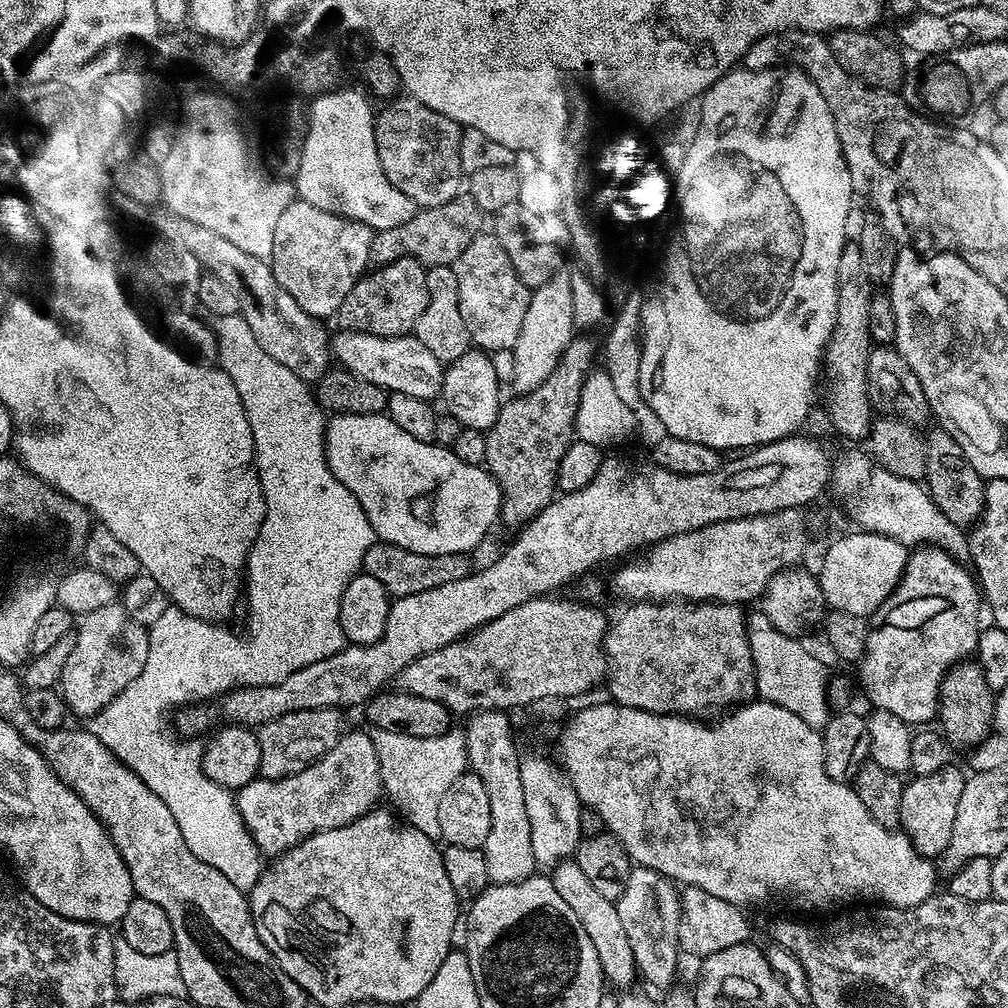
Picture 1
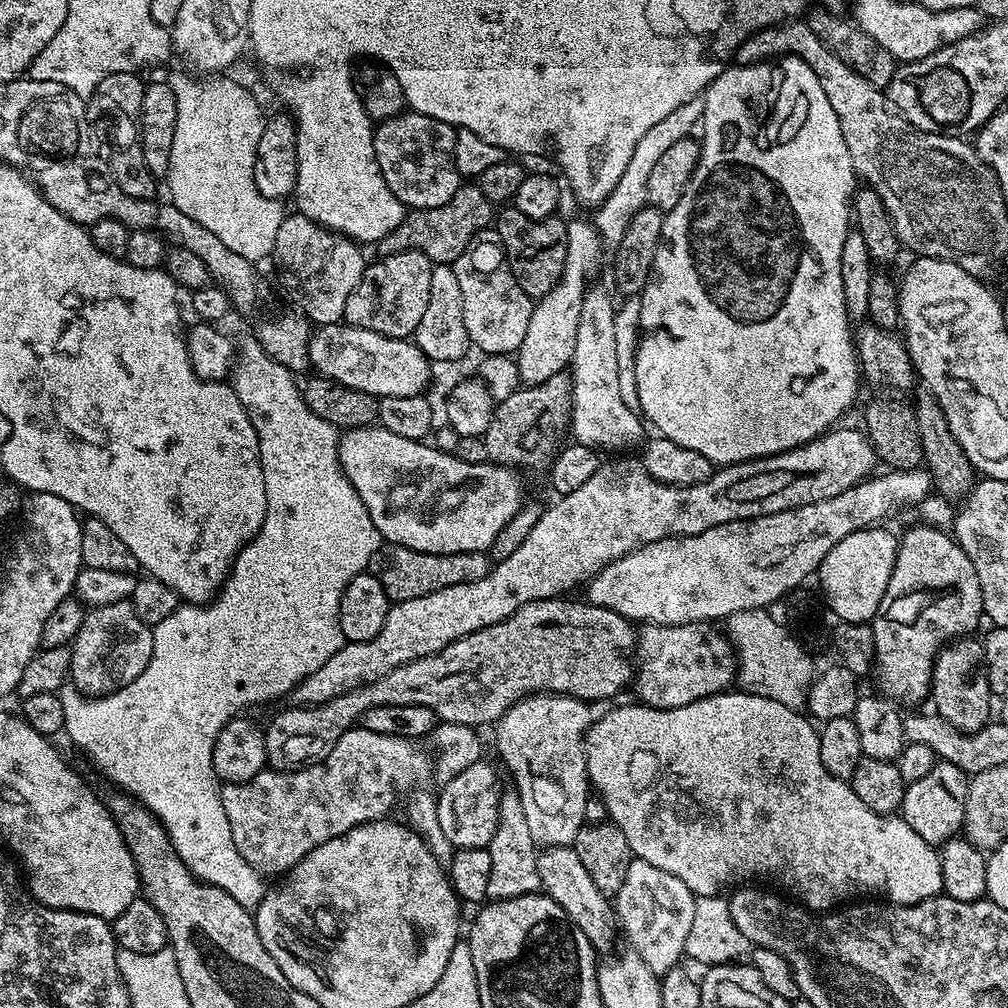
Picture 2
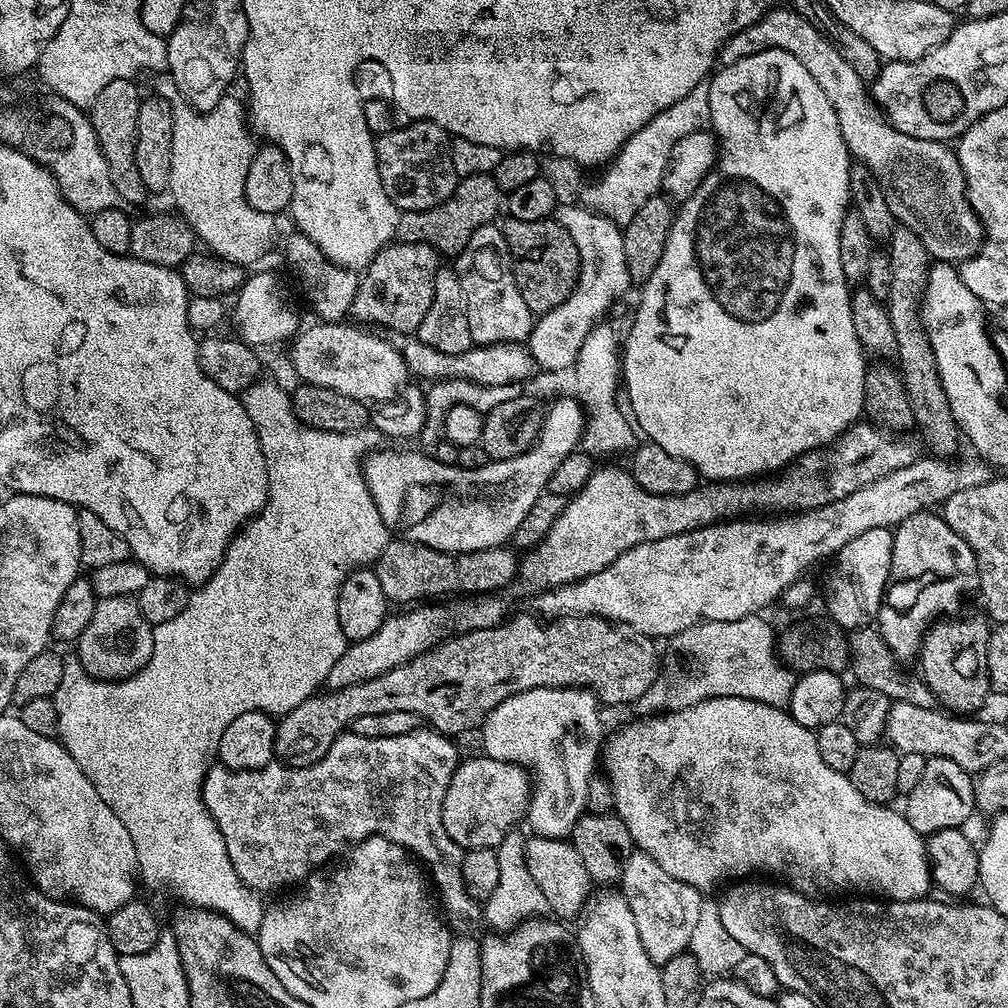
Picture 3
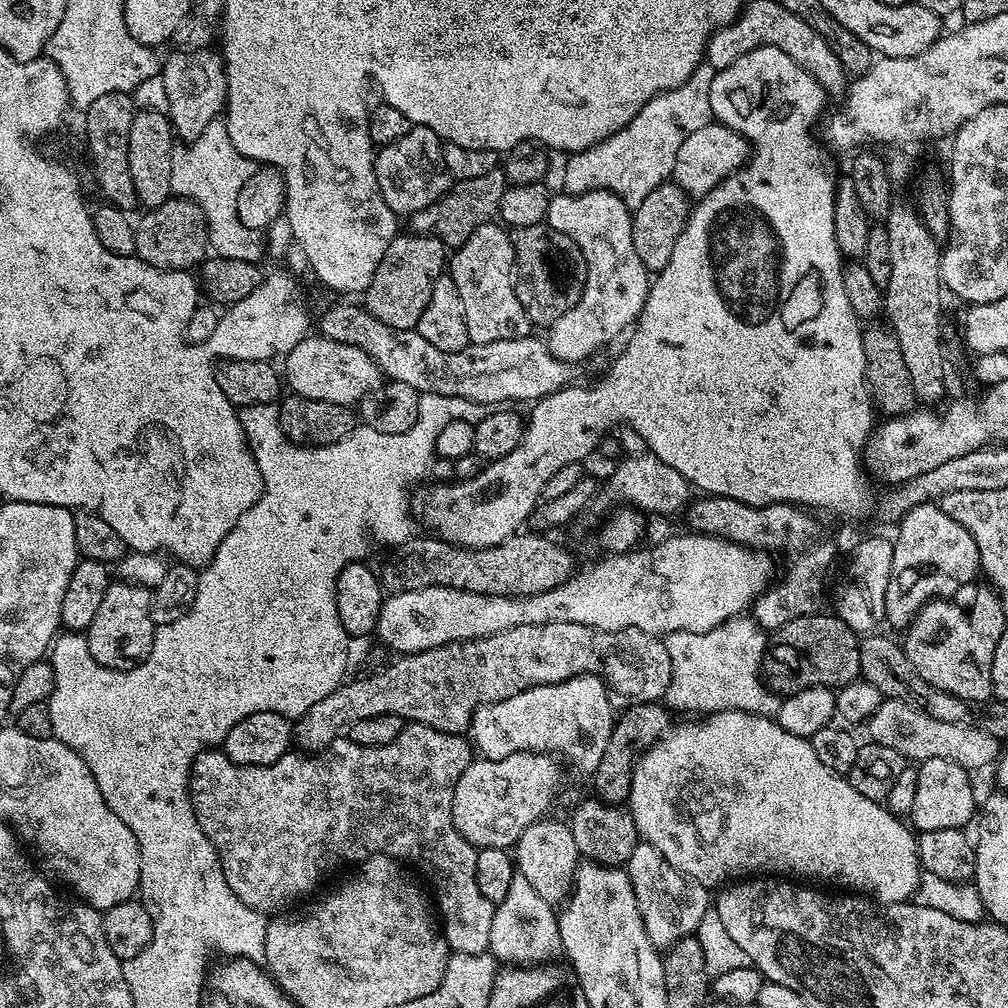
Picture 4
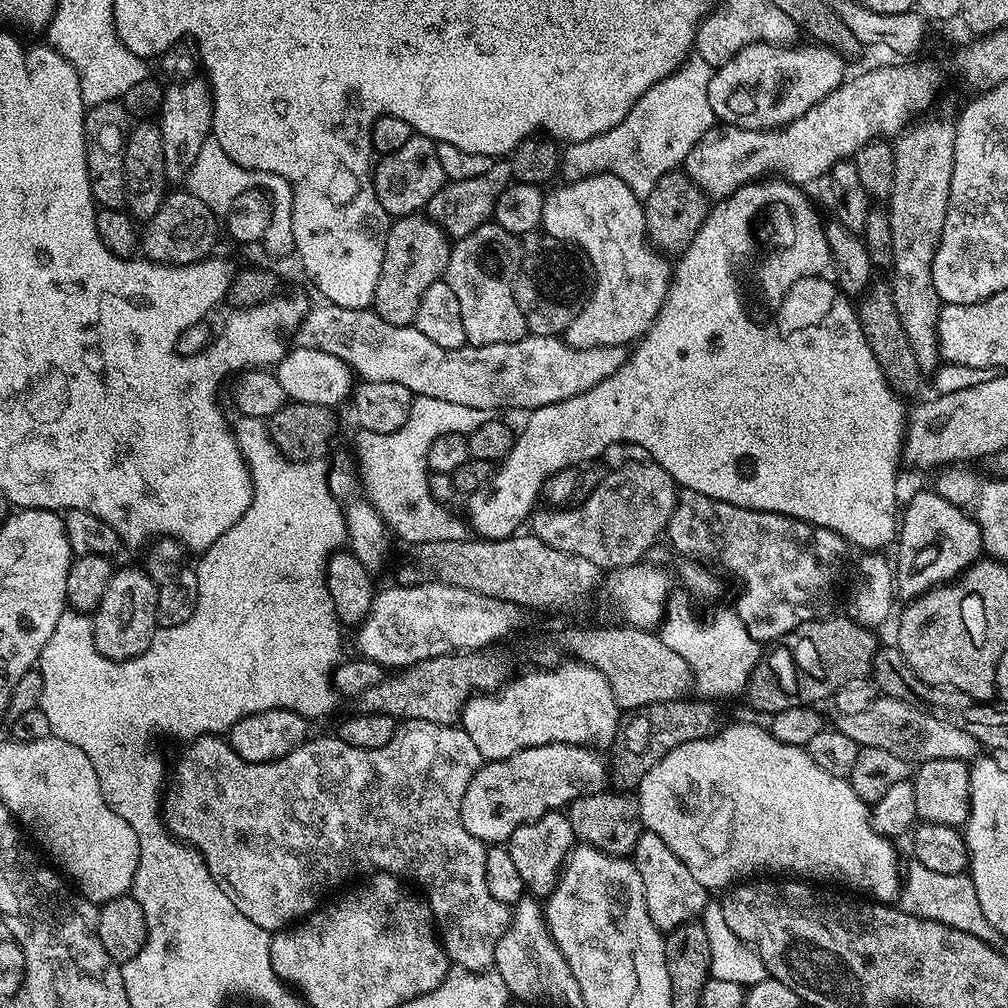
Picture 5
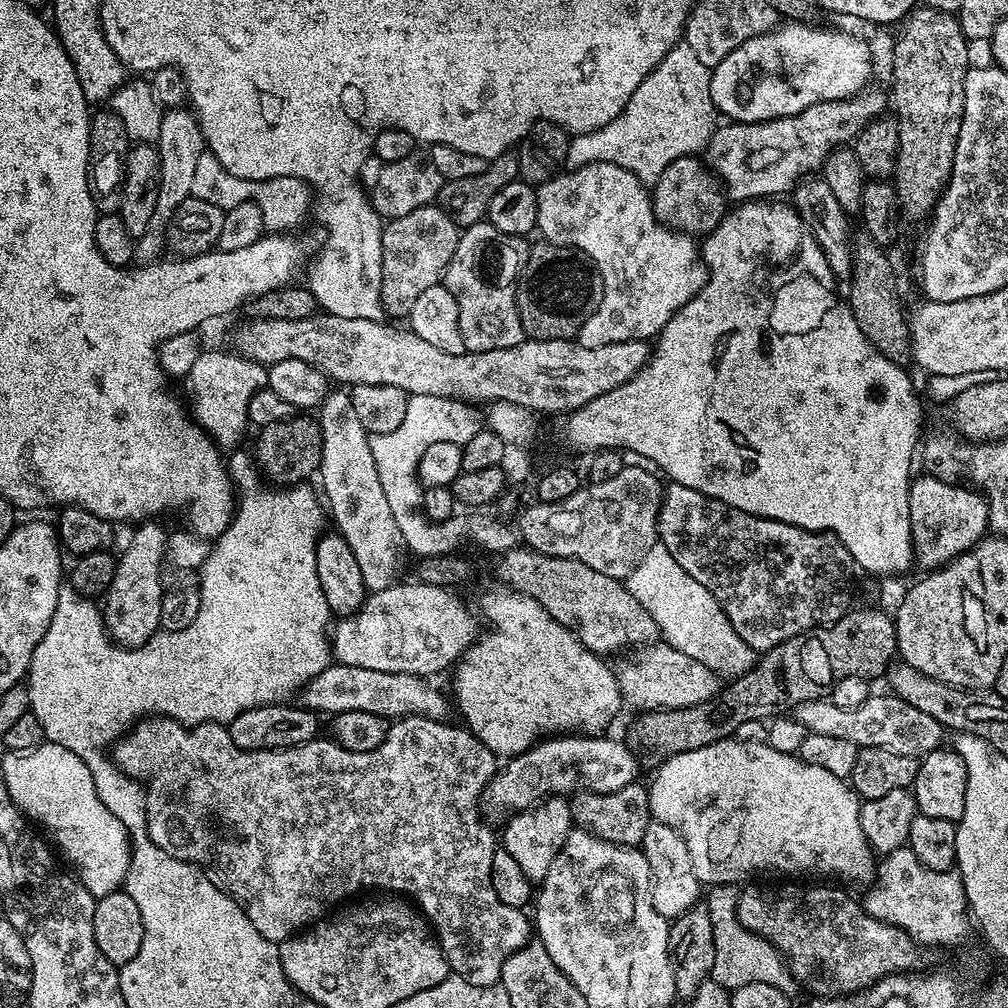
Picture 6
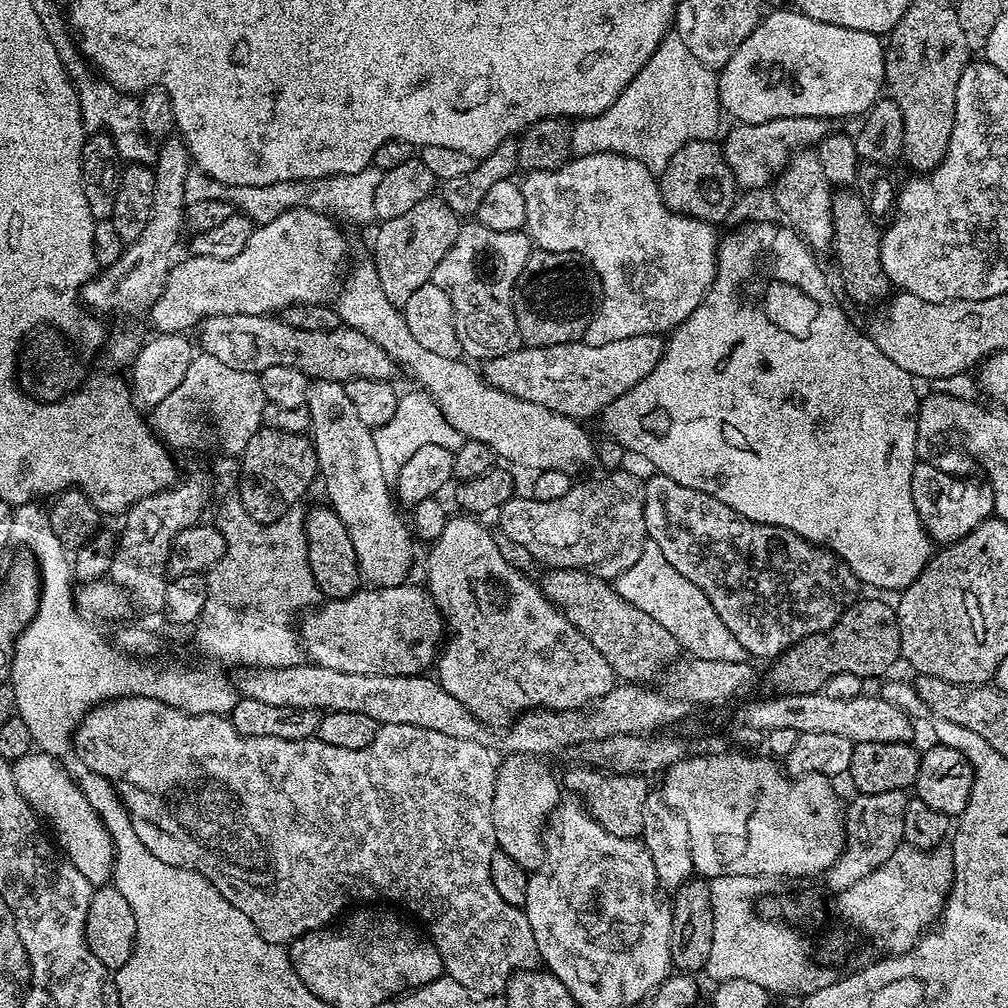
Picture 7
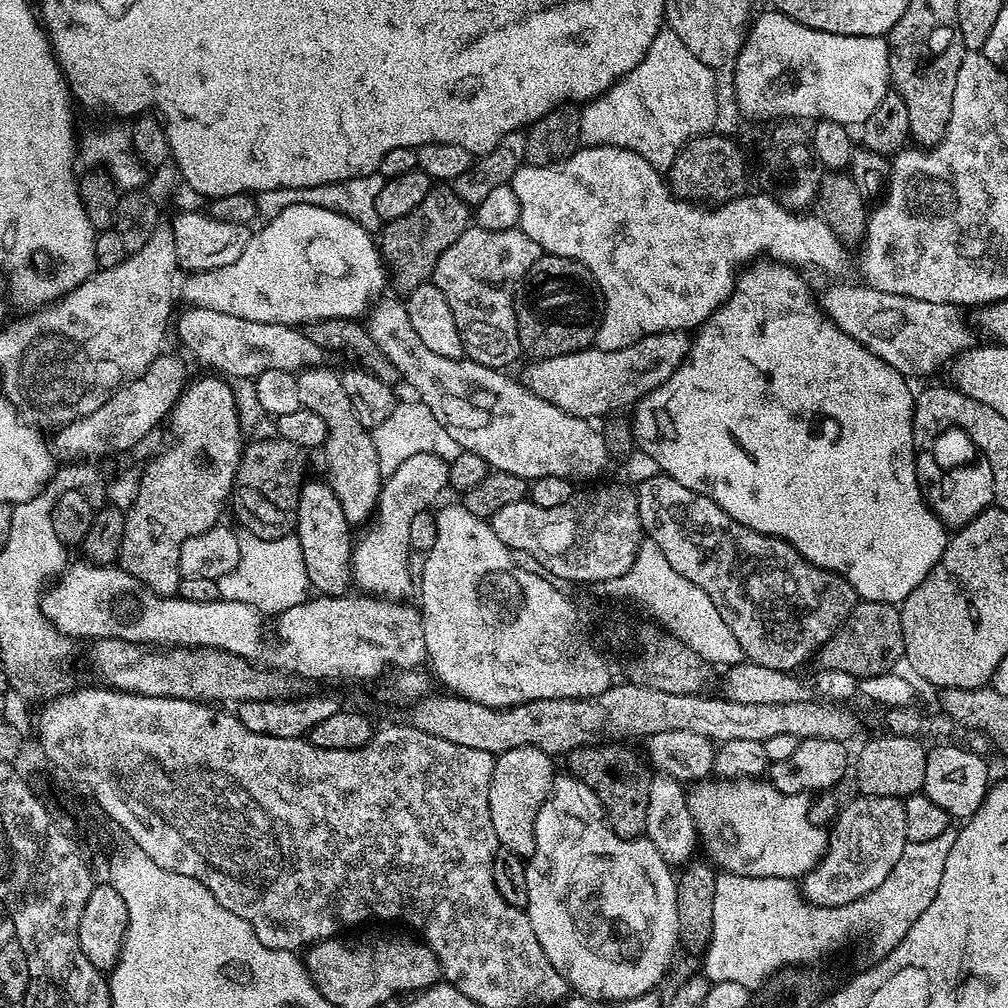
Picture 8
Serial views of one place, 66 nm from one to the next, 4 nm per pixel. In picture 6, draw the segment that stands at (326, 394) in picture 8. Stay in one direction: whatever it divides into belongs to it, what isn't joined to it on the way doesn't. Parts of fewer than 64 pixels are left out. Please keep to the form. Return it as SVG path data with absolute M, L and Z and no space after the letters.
M335 390L329 391L326 395L324 401L320 404L318 408L318 419L320 421L320 429L322 430L322 458L320 459L320 466L318 469L318 477L320 476L320 485L323 497L326 501L326 506L332 521L332 518L335 522L333 524L337 532L339 532L340 536L346 538L346 542L350 545L350 550L354 553L354 558L357 559L358 566L361 567L362 573L362 580L366 583L368 590L373 593L377 592L378 590L388 589L390 585L397 583L399 581L399 576L402 570L402 562L404 560L404 556L406 557L407 548L404 544L404 539L402 538L401 531L398 528L398 524L394 519L394 514L391 513L390 506L387 503L387 499L385 494L383 493L382 484L378 481L378 470L376 463L374 462L374 456L370 451L370 444L369 444L369 434L365 430L365 427L362 426L362 422L358 419L358 414L355 413L353 400L351 395L344 390L336 390L340 392L335 392Z

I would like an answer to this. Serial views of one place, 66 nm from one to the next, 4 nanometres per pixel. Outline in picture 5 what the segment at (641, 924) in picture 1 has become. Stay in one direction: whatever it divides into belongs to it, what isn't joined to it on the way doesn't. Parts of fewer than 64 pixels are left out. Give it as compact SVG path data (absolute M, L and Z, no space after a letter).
M647 830L641 831L638 842L630 853L630 859L636 865L638 874L642 876L642 890L646 894L646 910L650 912L654 926L661 932L667 934L673 932L678 926L693 923L710 902L709 889L704 888L702 882L698 882L698 878L694 878L694 874L690 874L690 870L686 870L682 858L678 858L678 854L674 854L674 850L670 850L670 846L666 846L666 842L662 842L662 838L658 838L658 834Z

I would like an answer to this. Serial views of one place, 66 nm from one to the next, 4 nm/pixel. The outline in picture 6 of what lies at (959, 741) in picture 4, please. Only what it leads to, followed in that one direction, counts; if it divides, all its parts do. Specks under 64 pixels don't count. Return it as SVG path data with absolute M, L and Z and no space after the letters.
M869 695L868 700L862 702L862 706L853 708L834 706L831 698L811 700L802 702L795 708L794 715L808 732L834 734L834 738L846 738L846 742L854 742L859 749L881 748L891 750L894 754L923 758L945 743L946 729L937 720L930 718L930 714L918 710L918 706L910 706L910 702L898 695L887 695Z

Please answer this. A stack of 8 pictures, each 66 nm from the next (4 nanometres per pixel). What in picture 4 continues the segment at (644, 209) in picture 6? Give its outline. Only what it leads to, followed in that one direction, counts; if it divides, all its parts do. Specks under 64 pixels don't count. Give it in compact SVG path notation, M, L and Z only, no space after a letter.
M606 190L583 192L580 196L559 195L553 195L549 199L546 223L554 230L566 234L580 247L582 258L586 258L588 277L586 286L582 290L582 298L577 304L570 310L566 310L566 314L562 314L562 318L547 325L546 343L550 354L554 354L554 358L558 358L563 364L574 366L578 360L586 359L595 348L610 343L615 336L622 335L621 337L623 337L635 325L648 298L650 273L638 258L638 254L634 254L632 212L622 202L622 198L618 198L614 193Z

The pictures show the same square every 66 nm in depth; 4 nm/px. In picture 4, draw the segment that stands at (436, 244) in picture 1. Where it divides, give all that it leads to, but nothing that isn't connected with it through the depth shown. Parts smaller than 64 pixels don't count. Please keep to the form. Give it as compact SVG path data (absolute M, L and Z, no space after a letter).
M497 170L490 174L482 174L482 178L458 180L448 189L448 193L438 202L426 206L426 210L412 213L411 231L417 236L433 236L443 242L445 249L455 250L462 247L466 238L478 230L478 226L491 224L497 219L502 194L506 187L503 171Z

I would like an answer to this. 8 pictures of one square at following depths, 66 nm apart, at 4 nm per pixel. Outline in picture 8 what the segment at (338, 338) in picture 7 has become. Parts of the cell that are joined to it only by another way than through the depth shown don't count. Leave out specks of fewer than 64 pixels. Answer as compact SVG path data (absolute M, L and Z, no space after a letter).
M209 308L183 309L185 312L175 317L174 336L181 340L198 359L209 364L209 369L233 378L255 378L266 370L284 370L299 374L304 369L315 368L325 363L325 349L310 342L299 327L290 324L270 322L250 322L234 314L222 314Z

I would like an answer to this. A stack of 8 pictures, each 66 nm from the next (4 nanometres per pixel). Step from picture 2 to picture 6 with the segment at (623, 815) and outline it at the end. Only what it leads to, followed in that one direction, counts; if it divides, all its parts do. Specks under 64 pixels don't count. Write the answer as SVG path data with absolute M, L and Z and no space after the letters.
M729 738L719 740L710 746L702 746L700 750L686 750L682 754L668 757L651 773L652 784L647 785L648 801L653 820L662 822L678 832L682 842L686 842L686 850L690 850L690 862L694 862L694 874L701 885L715 886L727 884L739 885L739 880L747 878L751 872L813 872L816 876L837 876L840 880L857 880L858 883L868 886L873 883L878 872L878 860L874 855L871 844L864 836L860 821L861 799L852 791L848 780L839 780L830 770L822 770L822 766L810 766L810 762L801 760L799 755L774 750L766 742L760 744L756 740L740 740Z

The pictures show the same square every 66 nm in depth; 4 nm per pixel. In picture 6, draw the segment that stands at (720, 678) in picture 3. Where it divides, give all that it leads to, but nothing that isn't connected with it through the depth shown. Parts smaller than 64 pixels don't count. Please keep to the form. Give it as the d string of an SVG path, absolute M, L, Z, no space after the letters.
M658 542L650 546L646 558L642 558L626 578L626 587L656 620L663 643L674 646L674 650L682 650L682 654L690 654L690 658L702 662L702 666L714 670L721 678L738 677L757 663L757 653L738 638L714 594L682 570L664 544Z

